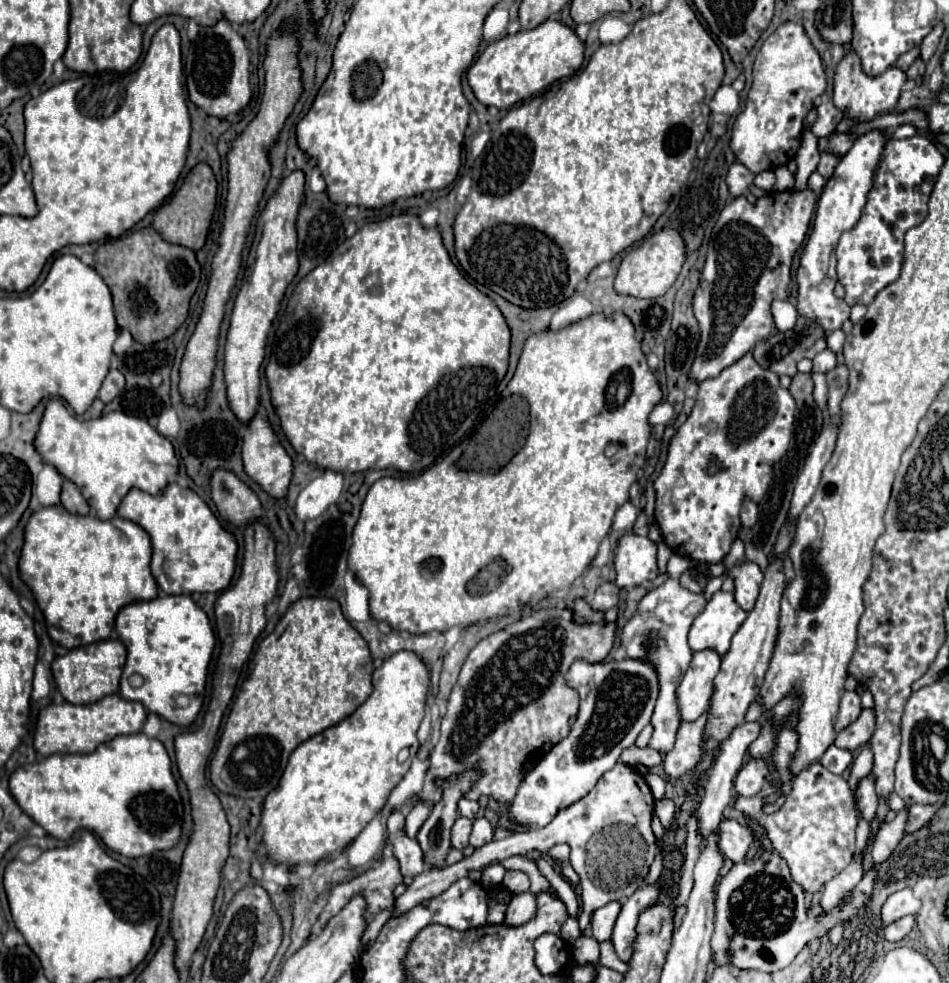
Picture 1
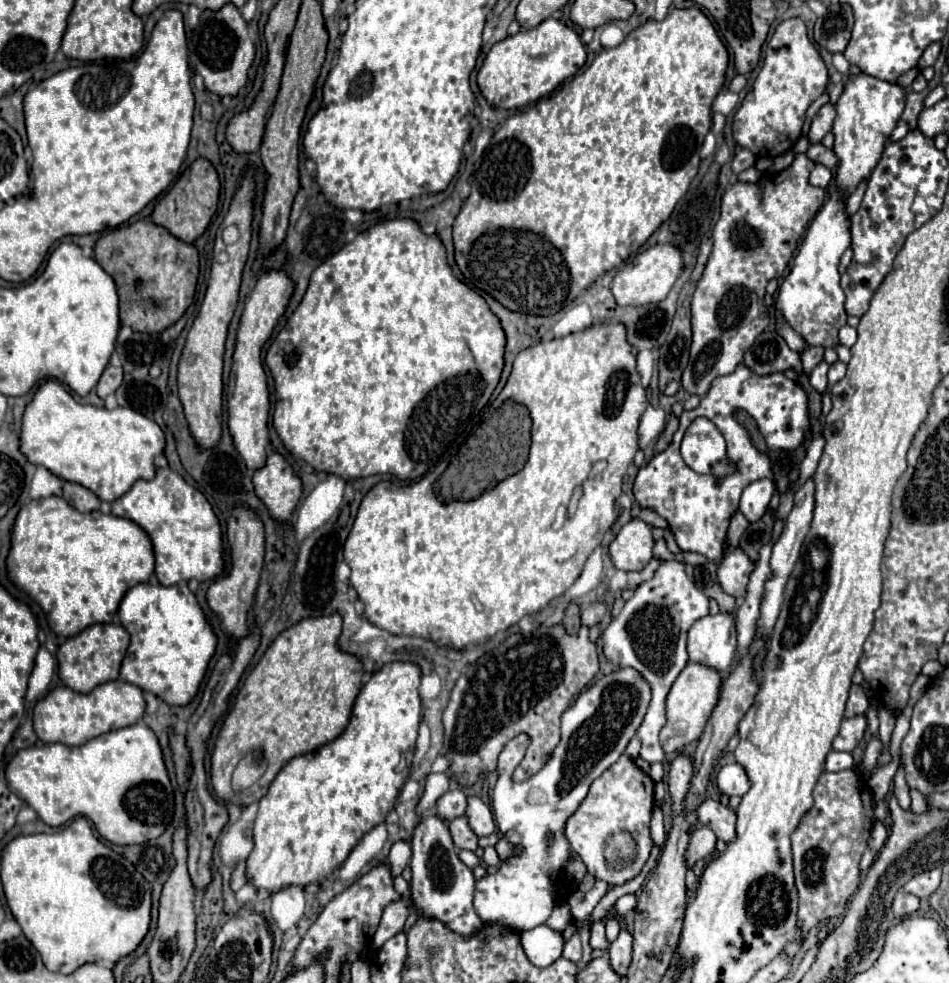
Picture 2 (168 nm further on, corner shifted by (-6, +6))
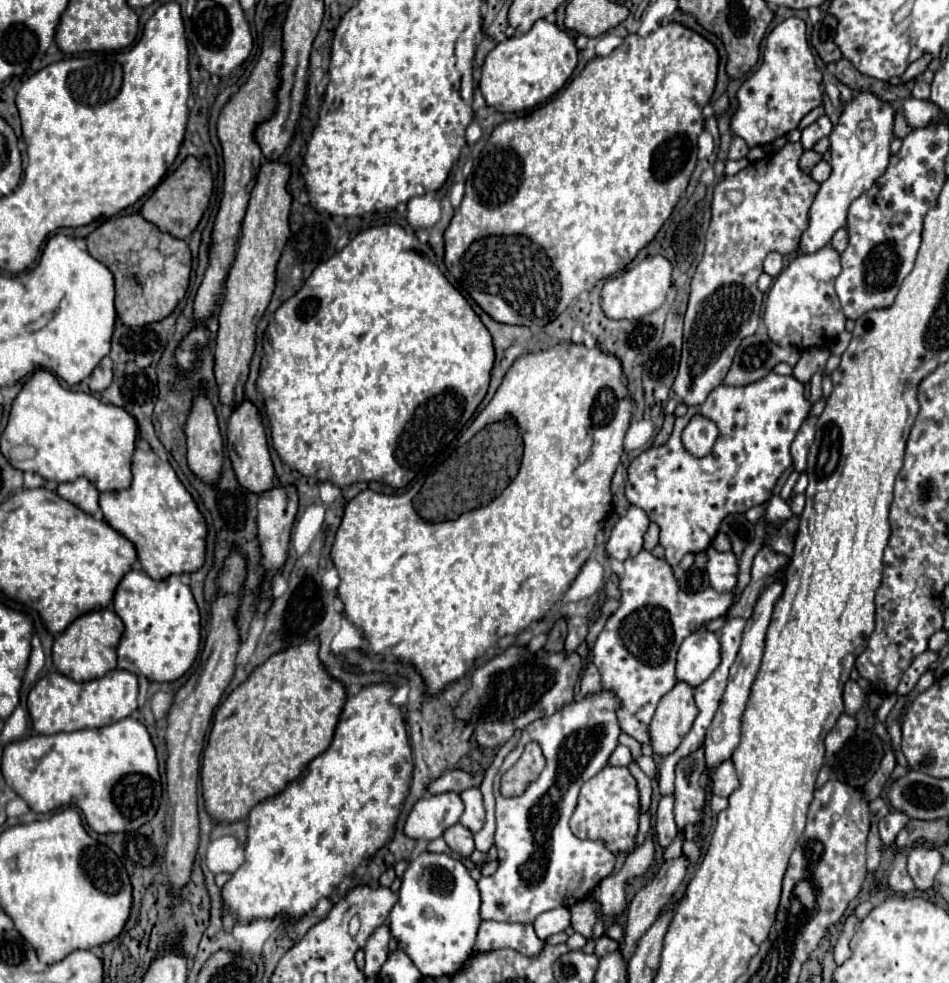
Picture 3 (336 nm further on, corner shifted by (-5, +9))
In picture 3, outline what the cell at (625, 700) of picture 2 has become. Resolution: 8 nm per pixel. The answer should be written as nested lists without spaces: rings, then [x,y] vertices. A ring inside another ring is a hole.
[[[602,691],[600,695],[588,695],[584,699],[576,699],[570,705],[566,705],[562,711],[538,719],[530,723],[524,729],[522,741],[516,745],[516,749],[506,757],[502,769],[494,777],[494,797],[496,797],[496,851],[498,851],[498,871],[488,877],[478,881],[480,897],[482,897],[482,907],[480,907],[480,917],[482,919],[492,919],[492,921],[506,921],[506,923],[534,923],[534,919],[550,911],[554,907],[572,907],[574,903],[582,901],[584,897],[590,895],[590,891],[614,871],[616,865],[616,855],[604,845],[604,841],[588,841],[588,839],[578,839],[568,825],[568,819],[576,807],[578,799],[578,787],[582,787],[590,777],[600,773],[600,769],[606,767],[610,753],[618,745],[618,735],[620,735],[620,725],[616,719],[616,709],[618,709],[618,699],[610,691]],[[528,741],[540,743],[544,749],[546,757],[546,767],[540,773],[540,777],[530,783],[524,795],[520,797],[502,797],[498,787],[500,787],[500,777],[502,773],[520,759],[524,745]]]

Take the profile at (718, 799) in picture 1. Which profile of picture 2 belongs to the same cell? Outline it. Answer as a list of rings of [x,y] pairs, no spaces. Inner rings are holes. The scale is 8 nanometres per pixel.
[[[705,824],[705,828],[699,828],[697,832],[693,832],[689,852],[687,852],[689,866],[693,866],[697,860],[709,858],[715,852],[715,842],[717,842],[717,836],[709,828],[709,824]]]

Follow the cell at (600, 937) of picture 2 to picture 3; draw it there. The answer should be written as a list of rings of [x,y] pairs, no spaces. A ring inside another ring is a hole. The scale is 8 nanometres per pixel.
[[[584,899],[584,901],[578,901],[576,905],[570,907],[570,913],[572,913],[572,927],[582,933],[586,939],[592,937],[592,927],[596,923],[596,907],[592,901]]]

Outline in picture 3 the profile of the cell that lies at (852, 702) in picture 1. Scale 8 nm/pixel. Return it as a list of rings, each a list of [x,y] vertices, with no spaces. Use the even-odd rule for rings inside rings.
[[[846,681],[844,685],[844,707],[848,715],[856,715],[856,711],[864,705],[866,701],[866,693],[860,689],[860,685],[856,681]]]

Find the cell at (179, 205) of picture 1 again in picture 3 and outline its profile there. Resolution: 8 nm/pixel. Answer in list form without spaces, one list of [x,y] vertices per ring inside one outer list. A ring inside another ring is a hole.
[[[186,157],[184,163],[176,171],[172,171],[168,177],[164,177],[164,181],[144,201],[140,213],[146,221],[154,223],[160,231],[170,233],[178,239],[186,239],[200,223],[200,219],[208,207],[212,187],[214,187],[214,183],[212,183],[210,167],[200,163],[196,157]]]

